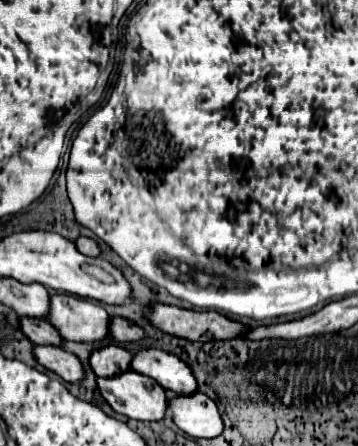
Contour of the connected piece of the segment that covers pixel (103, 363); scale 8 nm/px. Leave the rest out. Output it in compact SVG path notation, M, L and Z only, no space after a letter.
M106 346L102 350L92 352L90 356L90 366L98 378L120 376L130 370L130 362L132 362L132 354L118 346Z

